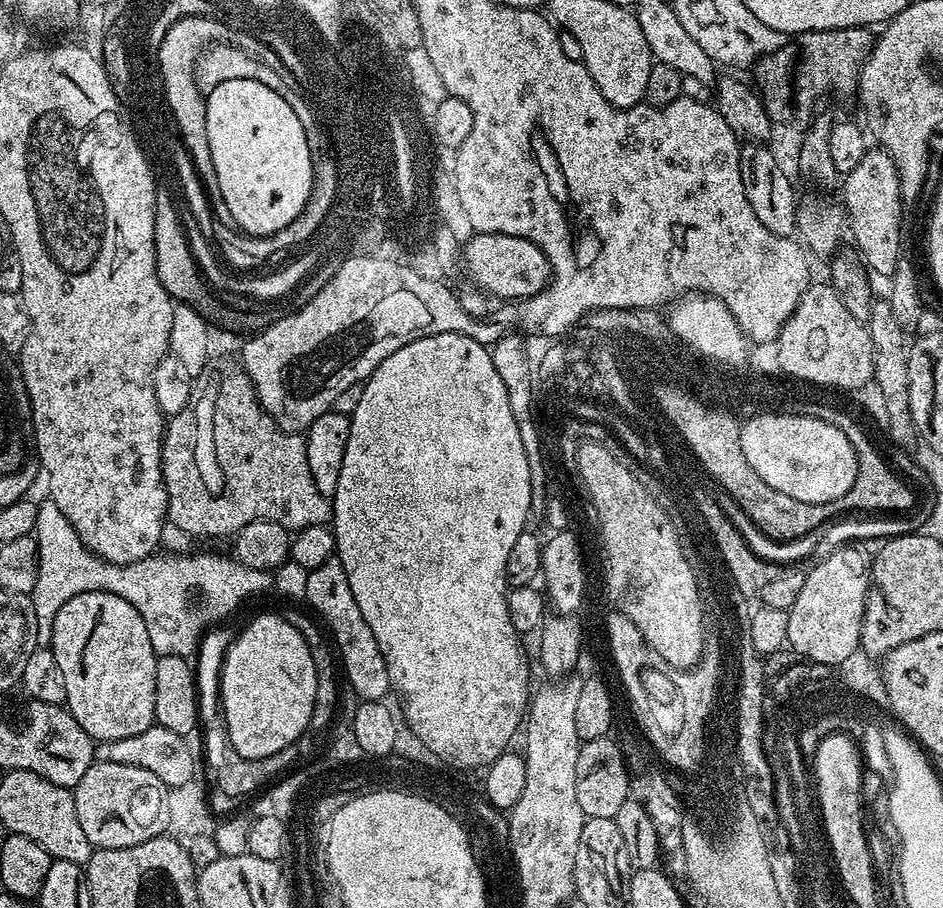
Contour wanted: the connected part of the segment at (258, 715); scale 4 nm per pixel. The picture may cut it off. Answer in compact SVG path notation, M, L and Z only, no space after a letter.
M264 612L241 630L240 637L229 643L222 661L219 686L224 727L228 729L234 750L238 750L242 758L266 758L267 755L278 754L278 750L293 747L297 743L295 740L304 731L309 731L316 697L316 667L310 646L306 646L306 638L302 638L287 615L275 616L272 612Z

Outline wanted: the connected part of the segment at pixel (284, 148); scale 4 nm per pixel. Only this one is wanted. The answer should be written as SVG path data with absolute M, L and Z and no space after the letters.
M234 76L231 80L219 81L216 87L213 88L211 92L207 93L206 99L208 102L208 105L206 106L206 134L210 138L210 158L214 158L214 171L218 174L218 190L220 191L219 199L221 201L224 200L225 210L232 215L232 217L230 217L231 223L235 225L235 227L239 228L240 231L248 233L249 236L268 236L274 234L278 230L282 230L283 228L291 229L293 227L292 223L294 223L300 215L305 215L312 188L312 155L310 154L309 146L307 146L306 134L303 133L302 125L298 122L297 115L294 114L286 101L284 101L283 98L273 90L273 88L266 86L261 80L247 80L245 76Z

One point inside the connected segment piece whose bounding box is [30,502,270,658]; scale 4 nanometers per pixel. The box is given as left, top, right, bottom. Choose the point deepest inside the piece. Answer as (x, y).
(181, 598)

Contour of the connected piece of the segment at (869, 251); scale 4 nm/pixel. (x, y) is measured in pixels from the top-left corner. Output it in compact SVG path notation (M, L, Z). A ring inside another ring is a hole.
M870 150L854 166L854 170L843 177L846 224L850 229L850 240L856 243L855 251L869 273L890 278L895 273L898 261L899 228L905 223L905 201L900 199L900 179L894 162L883 150Z

